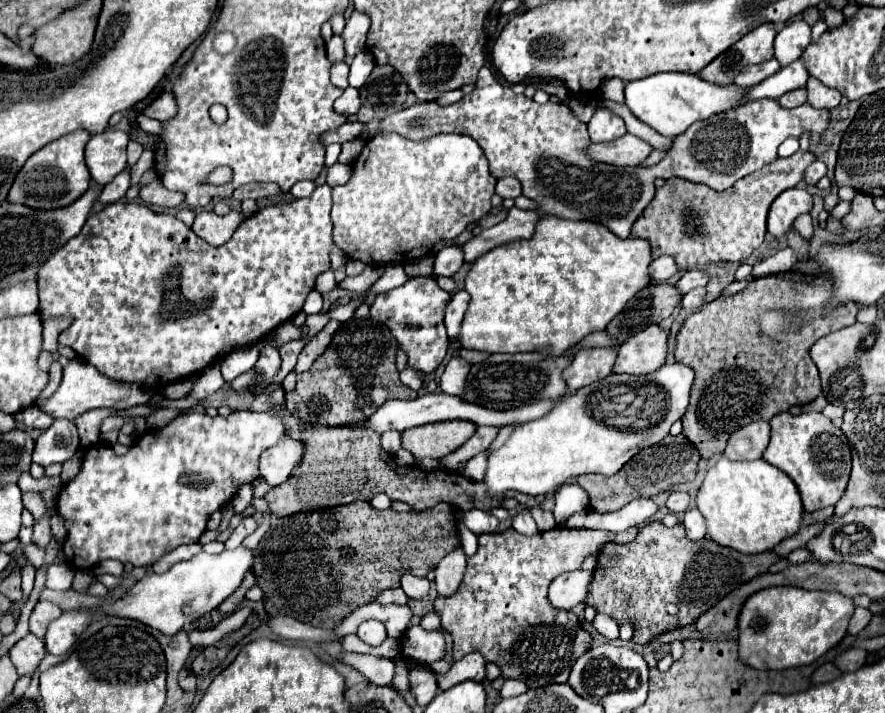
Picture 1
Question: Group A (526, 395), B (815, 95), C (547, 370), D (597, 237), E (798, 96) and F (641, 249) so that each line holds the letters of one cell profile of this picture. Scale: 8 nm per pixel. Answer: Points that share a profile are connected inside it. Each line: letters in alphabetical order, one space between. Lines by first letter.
A C
B
D F
E

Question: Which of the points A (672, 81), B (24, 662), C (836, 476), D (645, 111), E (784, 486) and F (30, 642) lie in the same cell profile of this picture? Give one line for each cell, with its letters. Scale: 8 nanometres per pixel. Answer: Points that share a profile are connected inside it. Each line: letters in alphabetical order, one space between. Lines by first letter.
A D
B F
C
E

